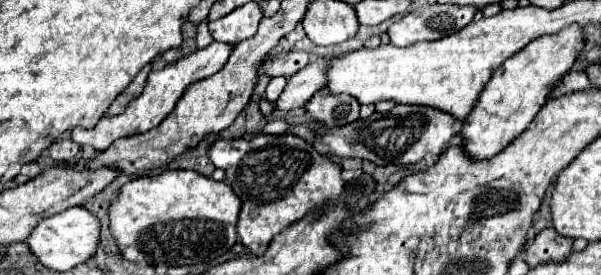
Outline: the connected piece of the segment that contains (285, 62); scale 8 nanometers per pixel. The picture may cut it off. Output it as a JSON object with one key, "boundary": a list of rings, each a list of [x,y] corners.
{"boundary":[[[289,51],[289,53],[281,53],[275,61],[263,63],[263,65],[259,67],[259,71],[261,71],[261,73],[267,73],[267,75],[271,75],[271,77],[277,77],[277,75],[291,77],[293,73],[299,73],[309,61],[311,61],[311,55],[309,55],[309,53]]]}

